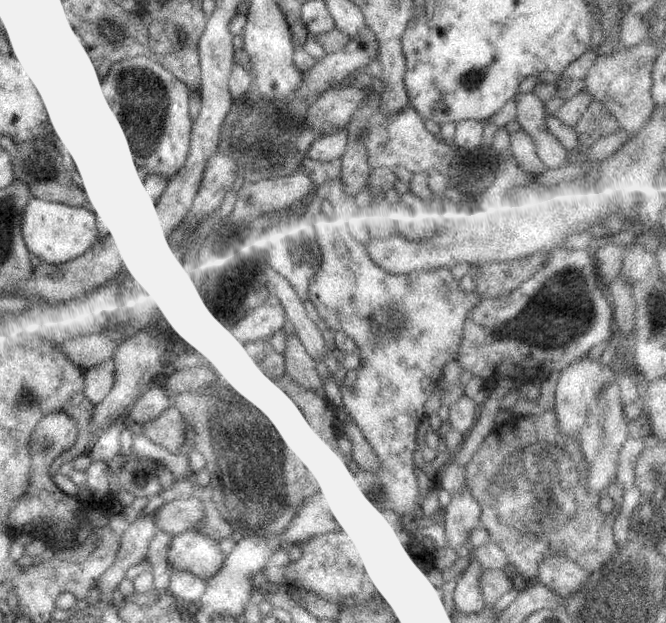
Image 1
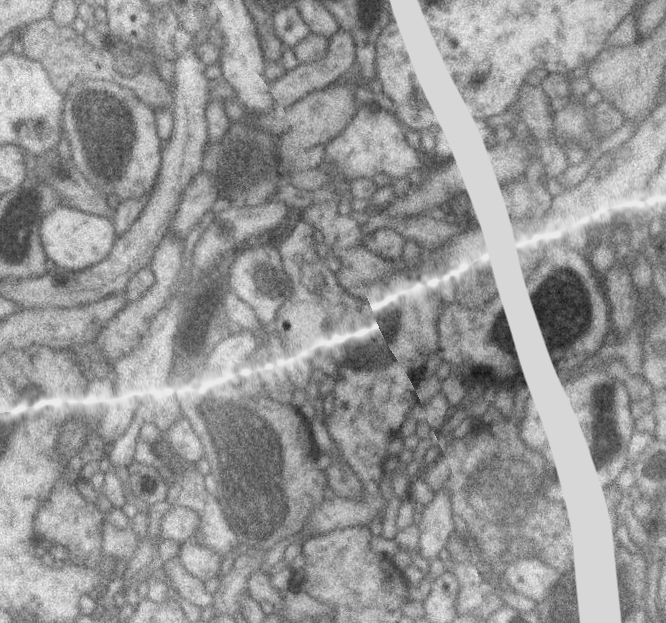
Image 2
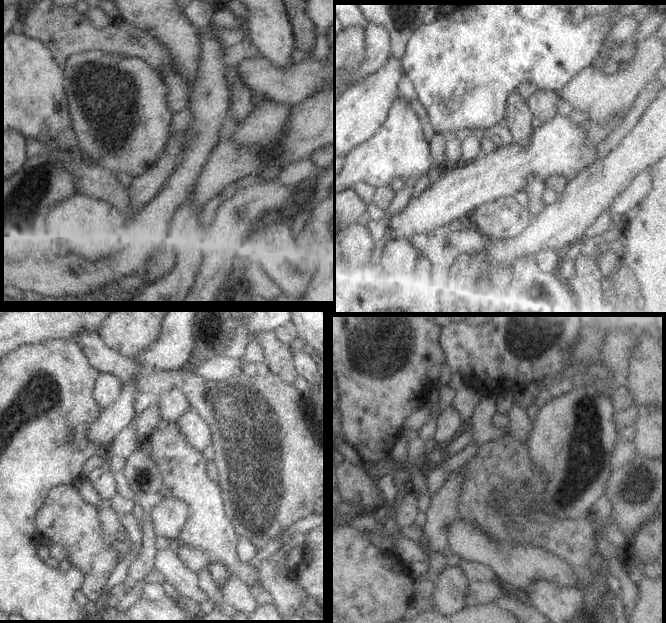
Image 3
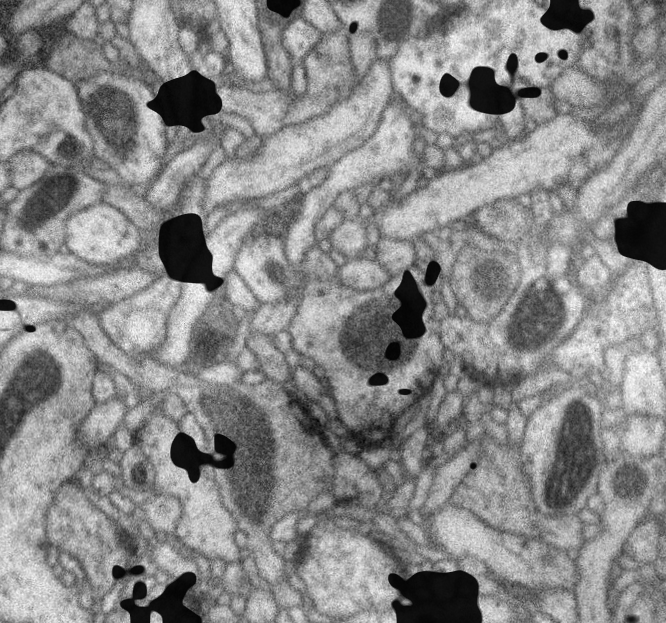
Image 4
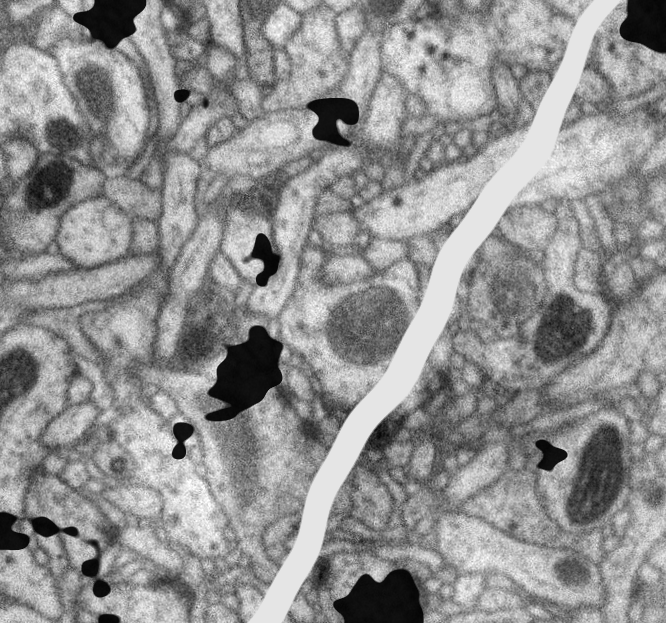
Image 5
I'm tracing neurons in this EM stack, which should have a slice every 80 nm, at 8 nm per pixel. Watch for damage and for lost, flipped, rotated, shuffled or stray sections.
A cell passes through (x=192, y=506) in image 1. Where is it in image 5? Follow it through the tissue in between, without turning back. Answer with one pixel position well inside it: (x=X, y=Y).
(x=131, y=499)

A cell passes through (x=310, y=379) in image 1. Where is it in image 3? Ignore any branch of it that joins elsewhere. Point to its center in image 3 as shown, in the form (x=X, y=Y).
(x=278, y=357)

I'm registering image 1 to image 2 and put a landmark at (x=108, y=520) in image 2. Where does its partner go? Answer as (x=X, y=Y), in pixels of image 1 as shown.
(x=90, y=517)

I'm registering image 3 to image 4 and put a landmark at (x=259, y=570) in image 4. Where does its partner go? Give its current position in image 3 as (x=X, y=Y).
(x=261, y=582)

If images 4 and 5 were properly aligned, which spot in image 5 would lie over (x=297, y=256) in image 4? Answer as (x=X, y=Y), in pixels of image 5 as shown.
(x=289, y=240)

